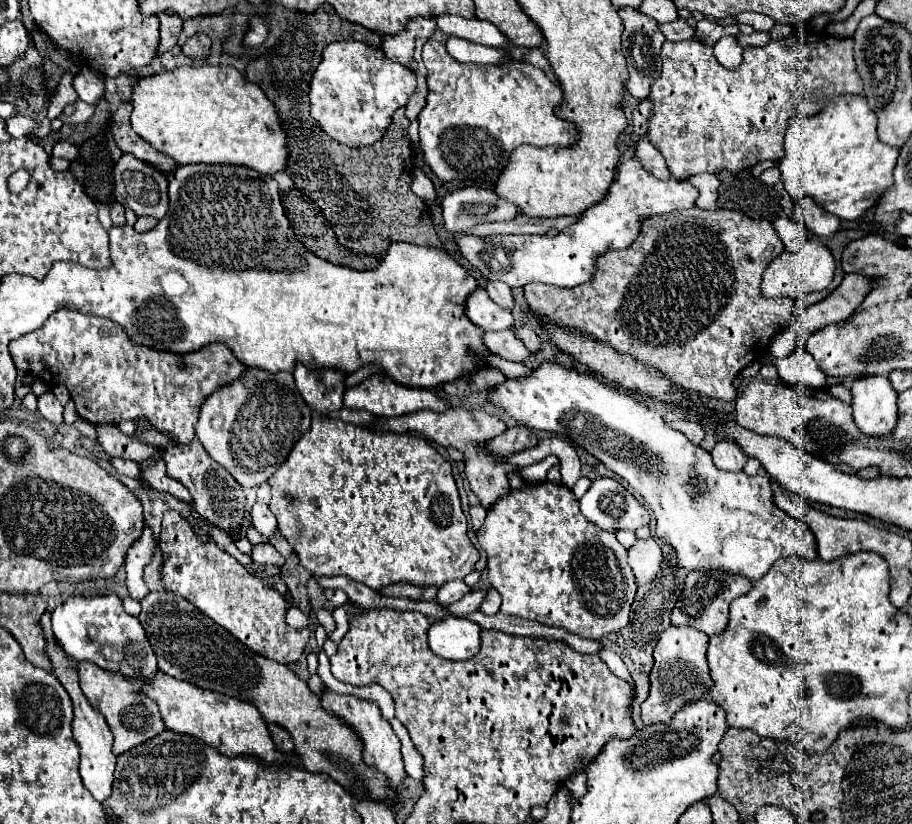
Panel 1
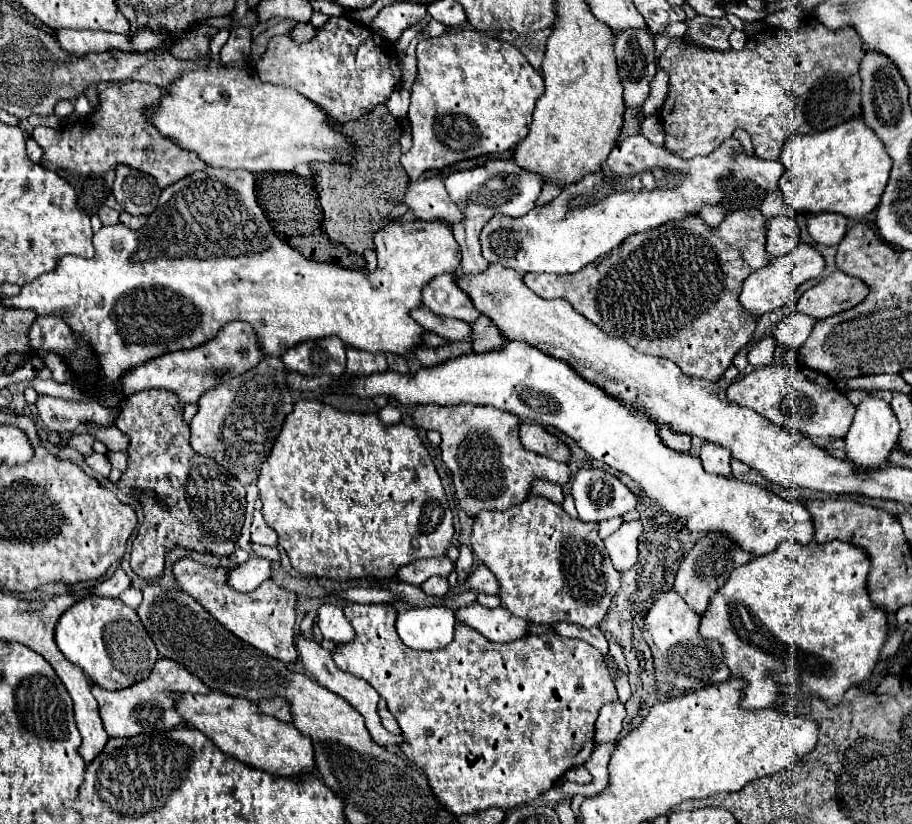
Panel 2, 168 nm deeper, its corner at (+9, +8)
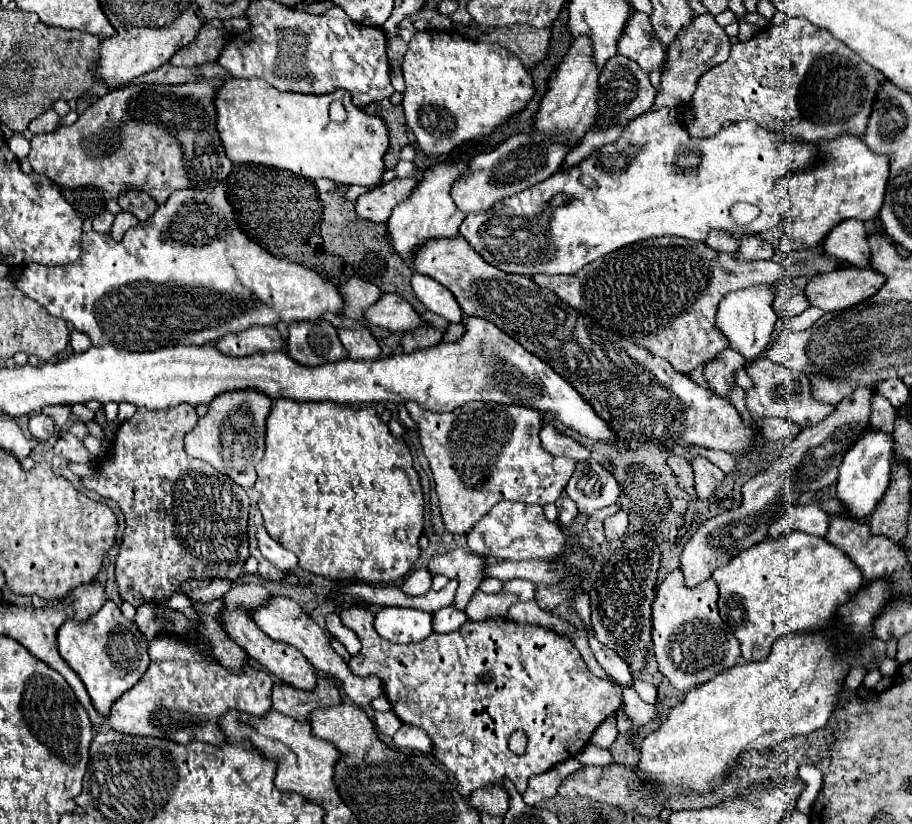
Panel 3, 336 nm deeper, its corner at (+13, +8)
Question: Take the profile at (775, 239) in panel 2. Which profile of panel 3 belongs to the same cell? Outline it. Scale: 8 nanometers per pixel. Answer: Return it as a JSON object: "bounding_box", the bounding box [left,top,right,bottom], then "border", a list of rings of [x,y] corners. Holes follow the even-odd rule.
{"bounding_box":[736,236,774,262],"border":[[[744,236],[740,240],[740,248],[736,252],[738,262],[754,262],[754,260],[770,260],[774,254],[768,242],[762,242],[758,236]]]}

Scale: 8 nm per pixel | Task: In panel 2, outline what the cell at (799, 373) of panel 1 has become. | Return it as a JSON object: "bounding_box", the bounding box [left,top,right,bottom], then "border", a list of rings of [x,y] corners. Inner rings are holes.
{"bounding_box":[774,314,816,352],"border":[[[790,314],[784,317],[774,330],[776,344],[782,350],[796,352],[804,344],[804,340],[810,336],[814,322],[816,322],[814,318],[804,316],[804,314]]]}

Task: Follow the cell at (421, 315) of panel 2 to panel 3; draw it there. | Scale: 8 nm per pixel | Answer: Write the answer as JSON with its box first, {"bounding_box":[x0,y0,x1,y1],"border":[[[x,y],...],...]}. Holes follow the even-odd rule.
{"bounding_box":[364,294,426,332],"border":[[[382,294],[372,306],[364,310],[364,318],[370,324],[386,328],[390,332],[408,332],[410,328],[426,326],[426,322],[414,312],[414,308],[396,294]]]}

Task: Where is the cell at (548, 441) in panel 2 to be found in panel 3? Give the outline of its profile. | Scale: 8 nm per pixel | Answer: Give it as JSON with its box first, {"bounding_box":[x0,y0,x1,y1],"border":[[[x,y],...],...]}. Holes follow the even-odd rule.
{"bounding_box":[540,424,590,462],"border":[[[546,424],[540,430],[540,440],[542,440],[542,446],[554,456],[572,456],[576,462],[590,458],[590,450],[586,446],[582,446],[570,436],[564,436],[552,424]]]}

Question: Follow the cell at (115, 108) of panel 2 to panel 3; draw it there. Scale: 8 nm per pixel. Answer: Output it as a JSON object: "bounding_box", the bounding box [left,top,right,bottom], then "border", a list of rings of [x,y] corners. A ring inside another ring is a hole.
{"bounding_box":[28,82,232,206],"border":[[[194,82],[194,84],[126,84],[118,90],[106,92],[98,98],[72,126],[58,128],[50,134],[38,134],[32,138],[28,162],[36,174],[48,176],[56,186],[80,188],[94,186],[114,194],[136,190],[146,192],[160,206],[168,200],[174,190],[198,188],[210,190],[228,178],[232,162],[224,152],[224,144],[216,130],[216,106],[214,96],[222,86],[216,82]],[[192,136],[192,178],[186,172],[184,150],[180,140]]]}

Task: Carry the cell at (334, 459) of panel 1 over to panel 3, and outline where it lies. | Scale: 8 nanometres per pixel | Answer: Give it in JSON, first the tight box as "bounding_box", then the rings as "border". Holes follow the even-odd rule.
{"bounding_box":[254,400,424,584],"border":[[[274,400],[272,402],[272,412],[266,418],[266,452],[262,462],[256,466],[256,484],[254,488],[260,494],[258,500],[258,508],[264,516],[264,526],[268,530],[268,534],[282,544],[286,550],[294,552],[298,556],[300,568],[316,574],[316,576],[324,576],[332,582],[338,580],[356,580],[356,582],[364,582],[364,584],[394,584],[396,580],[404,578],[412,564],[418,560],[420,556],[420,548],[418,548],[418,538],[424,530],[424,496],[420,490],[420,478],[418,472],[412,466],[412,456],[410,450],[406,446],[406,442],[402,438],[396,438],[390,434],[388,424],[384,424],[380,420],[380,416],[376,414],[374,408],[350,408],[350,406],[340,406],[340,404],[330,404],[330,402],[322,402],[322,404],[300,404],[294,400]]]}

